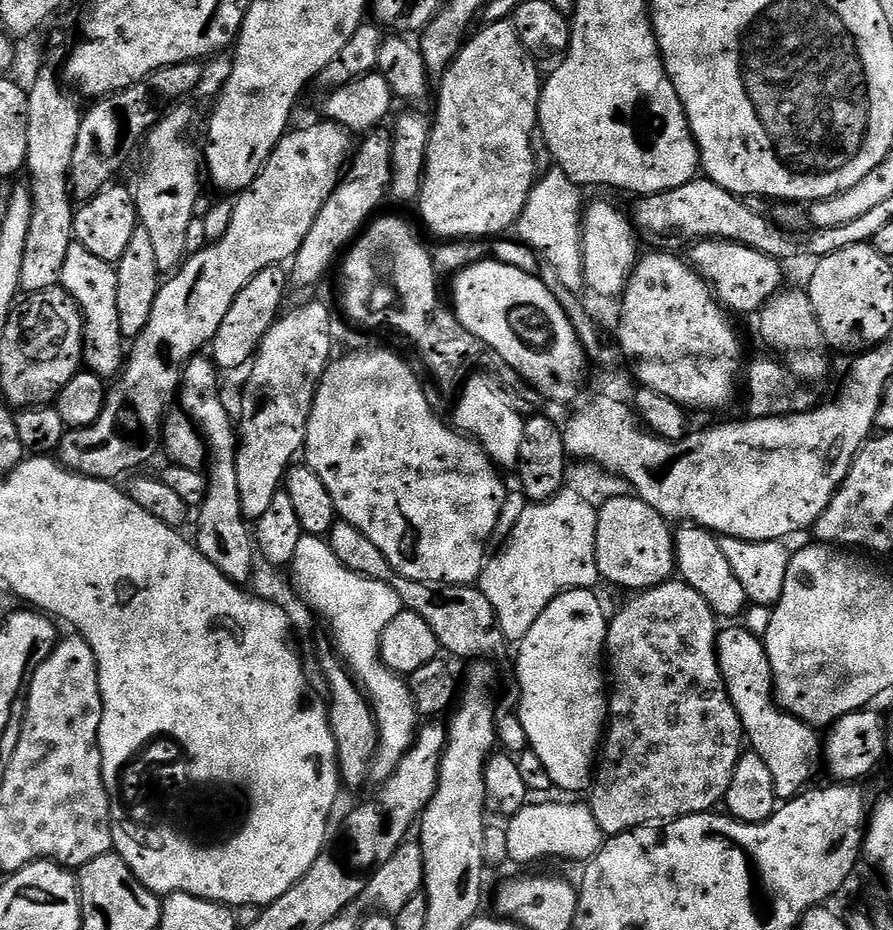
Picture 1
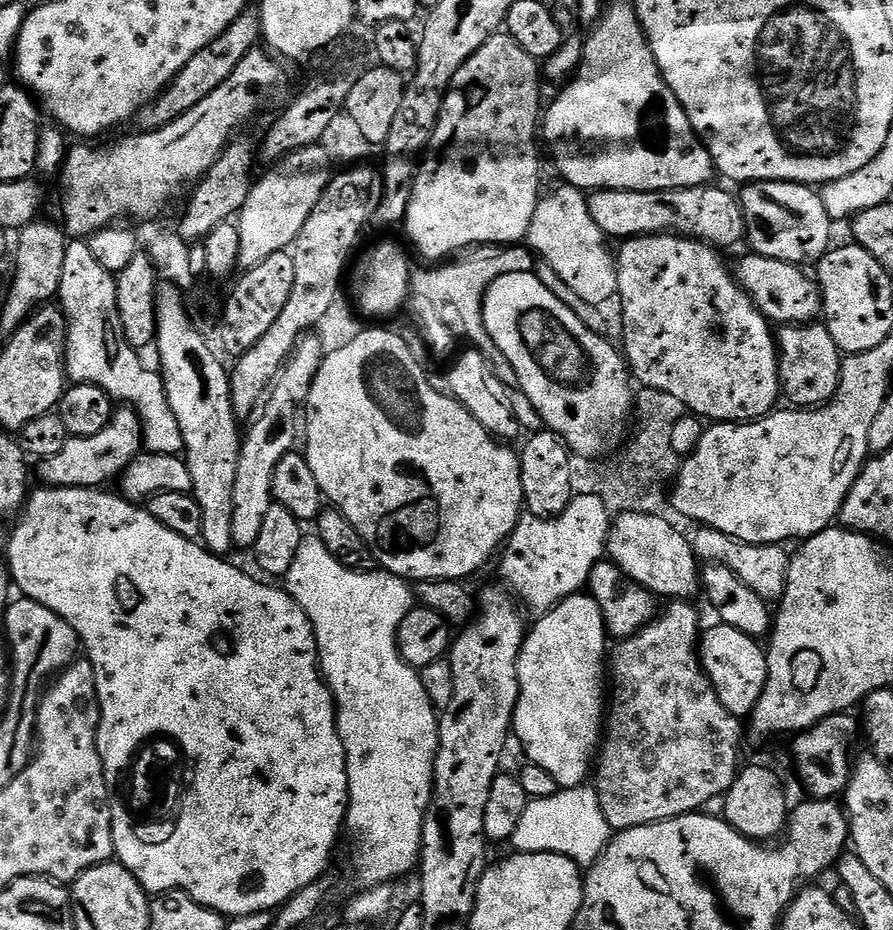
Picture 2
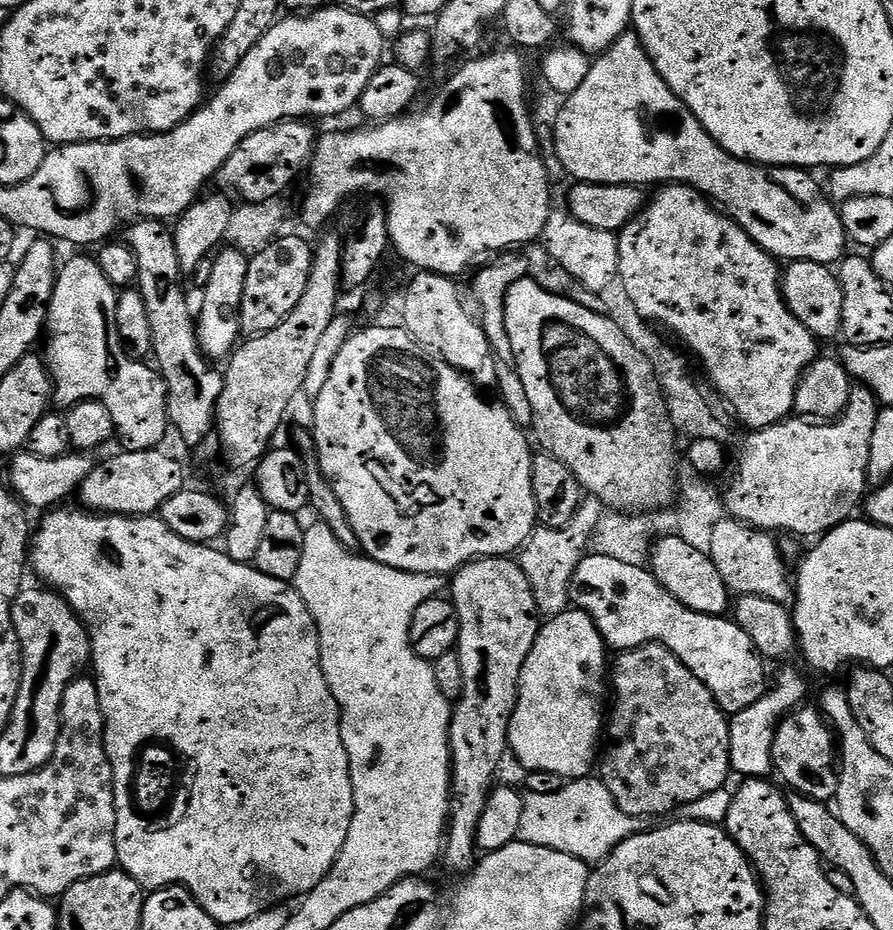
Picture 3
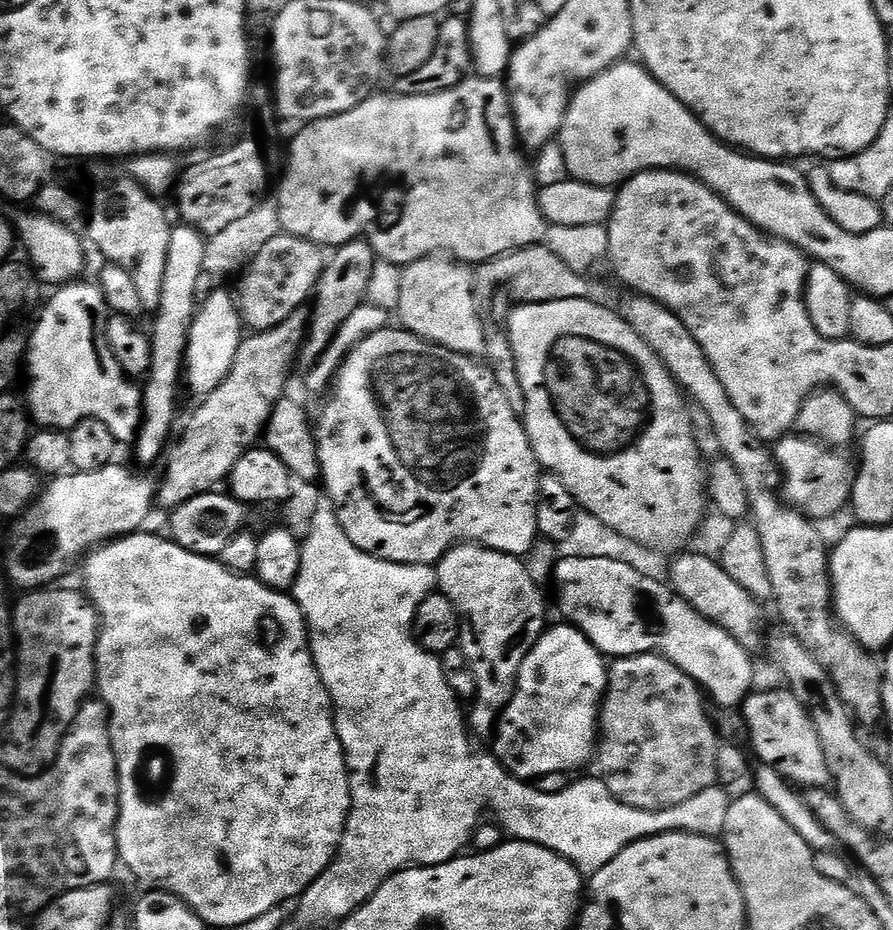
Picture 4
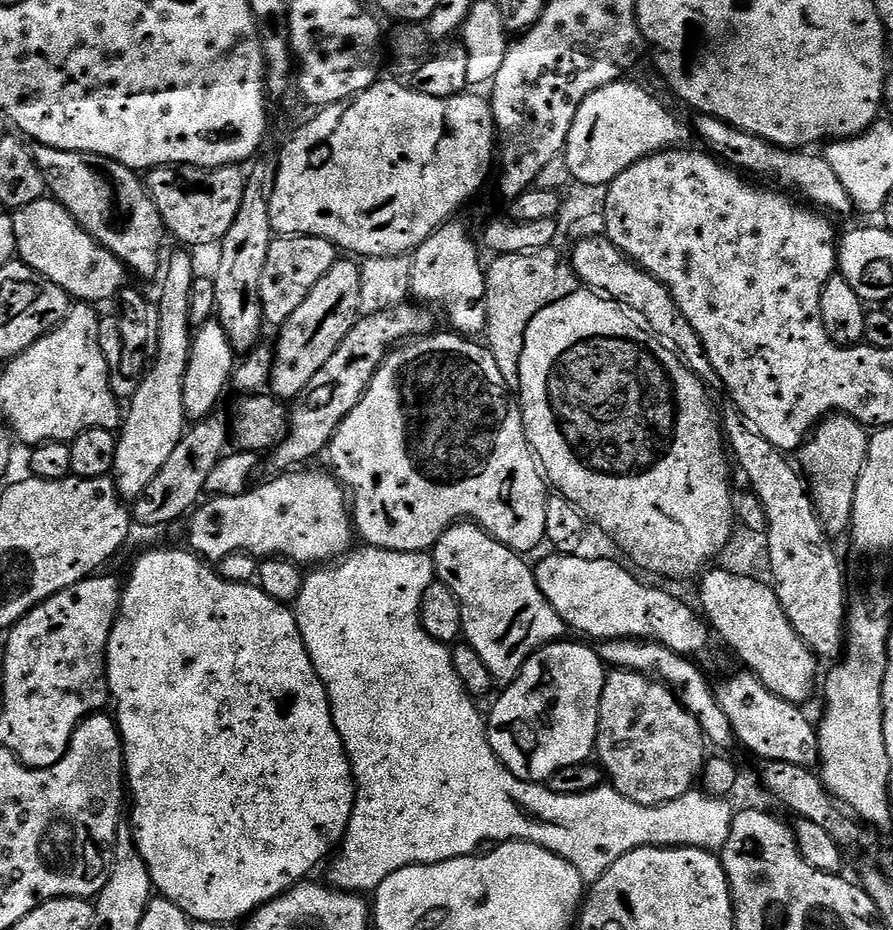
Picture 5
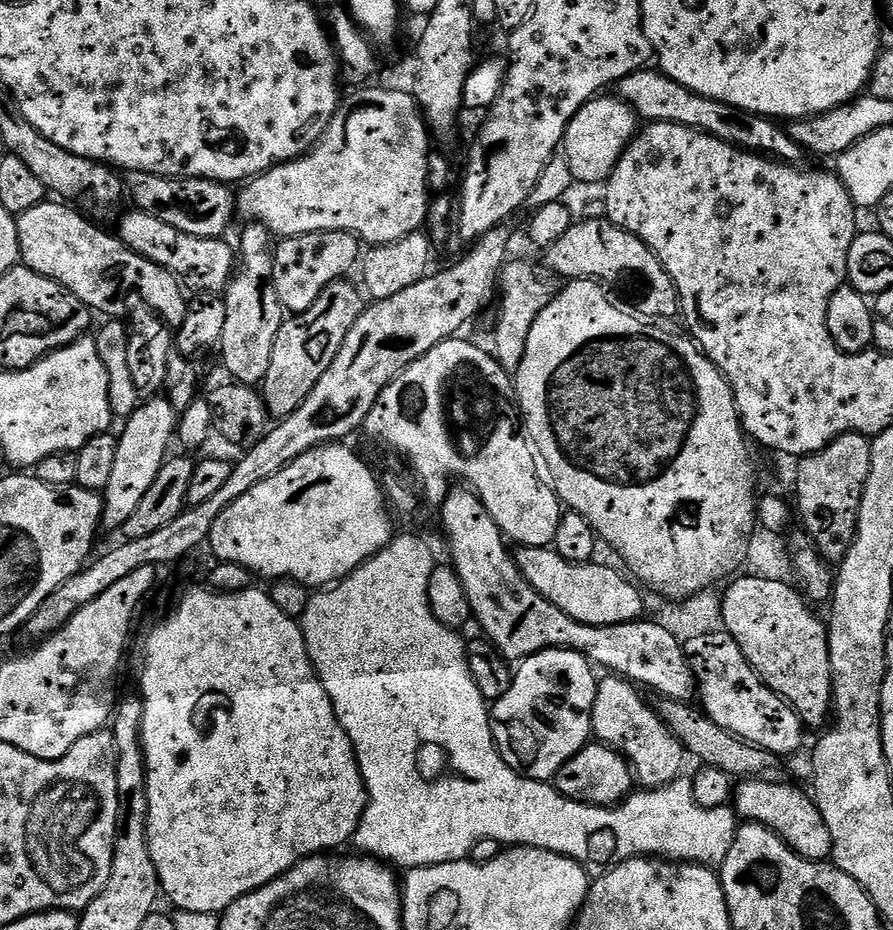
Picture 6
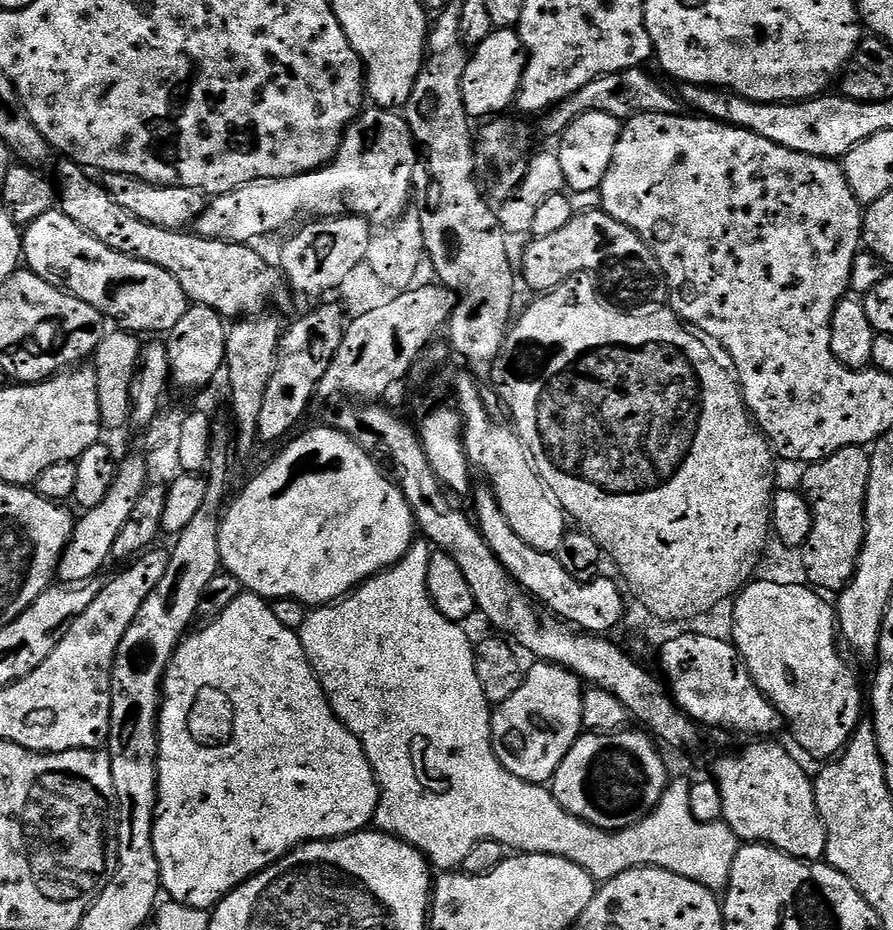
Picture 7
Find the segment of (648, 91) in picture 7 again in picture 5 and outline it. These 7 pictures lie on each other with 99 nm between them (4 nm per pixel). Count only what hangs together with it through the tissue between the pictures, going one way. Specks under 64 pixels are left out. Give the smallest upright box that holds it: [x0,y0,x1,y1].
[694,114,853,213]

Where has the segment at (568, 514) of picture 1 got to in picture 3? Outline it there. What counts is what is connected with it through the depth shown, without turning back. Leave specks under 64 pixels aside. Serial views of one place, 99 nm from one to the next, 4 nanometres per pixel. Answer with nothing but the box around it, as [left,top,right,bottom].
[518,498,606,618]

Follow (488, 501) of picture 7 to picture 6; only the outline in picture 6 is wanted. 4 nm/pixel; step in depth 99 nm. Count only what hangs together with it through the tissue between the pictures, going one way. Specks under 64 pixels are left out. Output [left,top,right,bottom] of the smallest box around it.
[514,547,645,626]

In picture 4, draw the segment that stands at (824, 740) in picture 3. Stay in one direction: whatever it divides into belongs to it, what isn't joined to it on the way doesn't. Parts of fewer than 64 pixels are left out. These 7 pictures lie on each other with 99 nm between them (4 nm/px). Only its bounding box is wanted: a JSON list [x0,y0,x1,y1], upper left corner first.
[742,690,833,789]

